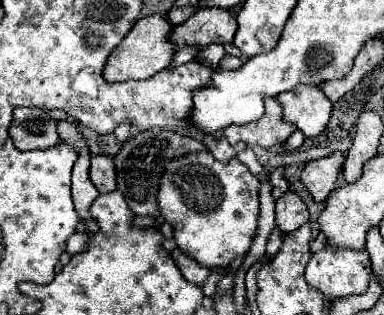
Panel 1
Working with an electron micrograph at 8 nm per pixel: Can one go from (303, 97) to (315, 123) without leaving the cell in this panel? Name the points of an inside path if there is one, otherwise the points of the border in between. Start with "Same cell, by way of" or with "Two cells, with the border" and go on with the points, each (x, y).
Same cell, by way of (310, 110)

